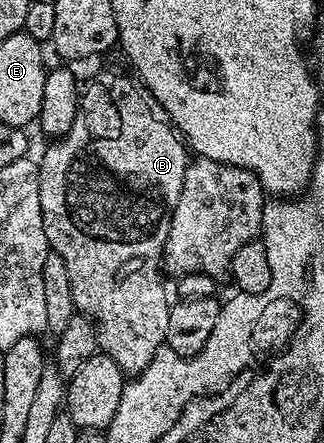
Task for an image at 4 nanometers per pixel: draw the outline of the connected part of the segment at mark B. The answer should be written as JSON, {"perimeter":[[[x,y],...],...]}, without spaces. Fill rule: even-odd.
{"perimeter":[[[99,73],[88,85],[86,82],[82,86],[79,110],[77,119],[73,119],[73,127],[69,127],[64,137],[52,140],[48,145],[51,146],[44,151],[43,158],[38,158],[37,164],[41,191],[41,219],[50,252],[61,255],[65,271],[69,271],[69,283],[73,287],[73,303],[82,316],[91,318],[91,323],[95,326],[96,346],[105,355],[112,357],[125,375],[138,375],[141,371],[145,371],[145,367],[149,367],[149,363],[153,363],[153,355],[157,355],[157,351],[164,348],[169,331],[172,302],[167,301],[167,289],[163,286],[163,277],[165,278],[163,248],[169,235],[171,216],[179,202],[179,192],[185,183],[185,171],[189,164],[188,146],[169,119],[163,104],[148,89],[143,88],[138,80],[130,81],[119,73]]]}

